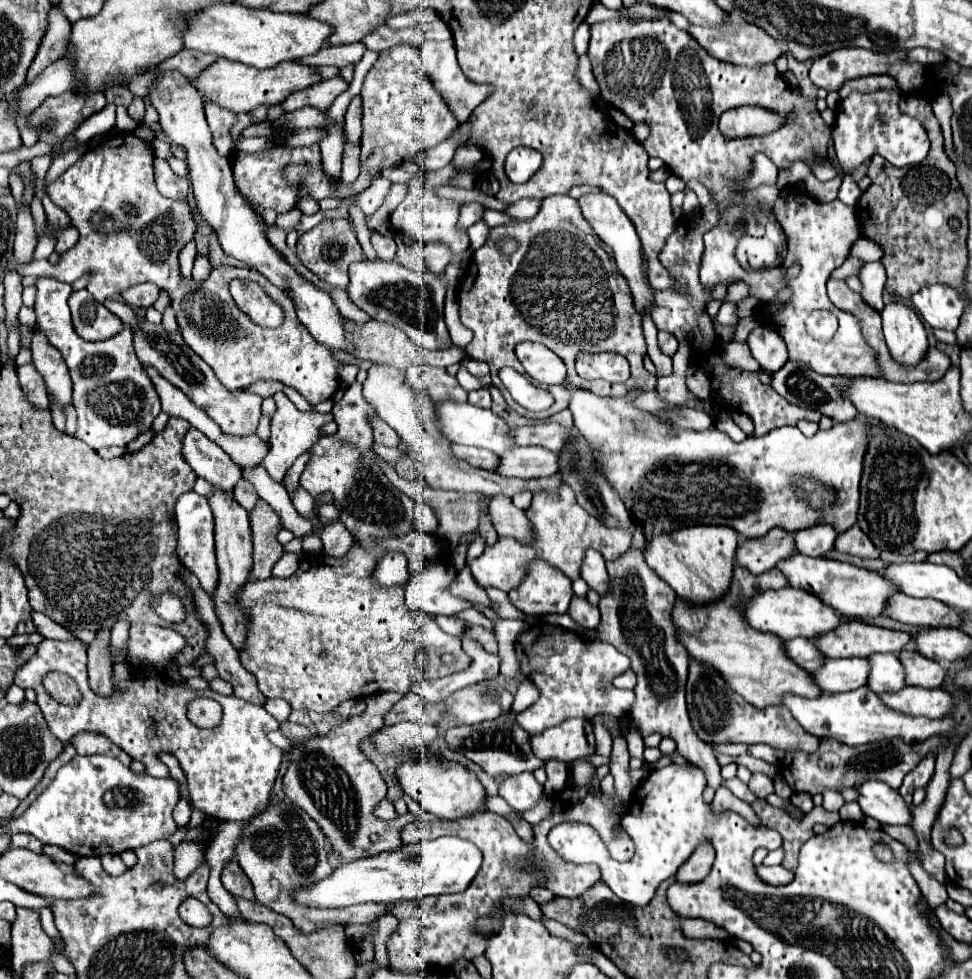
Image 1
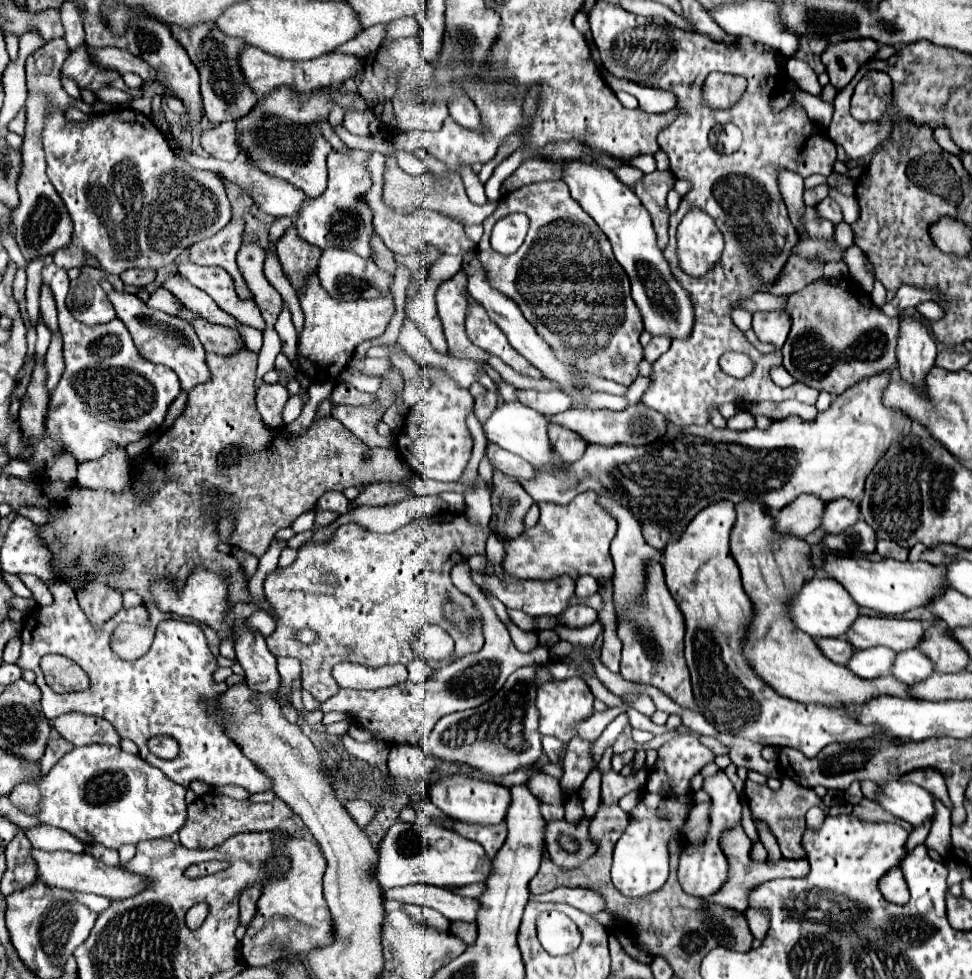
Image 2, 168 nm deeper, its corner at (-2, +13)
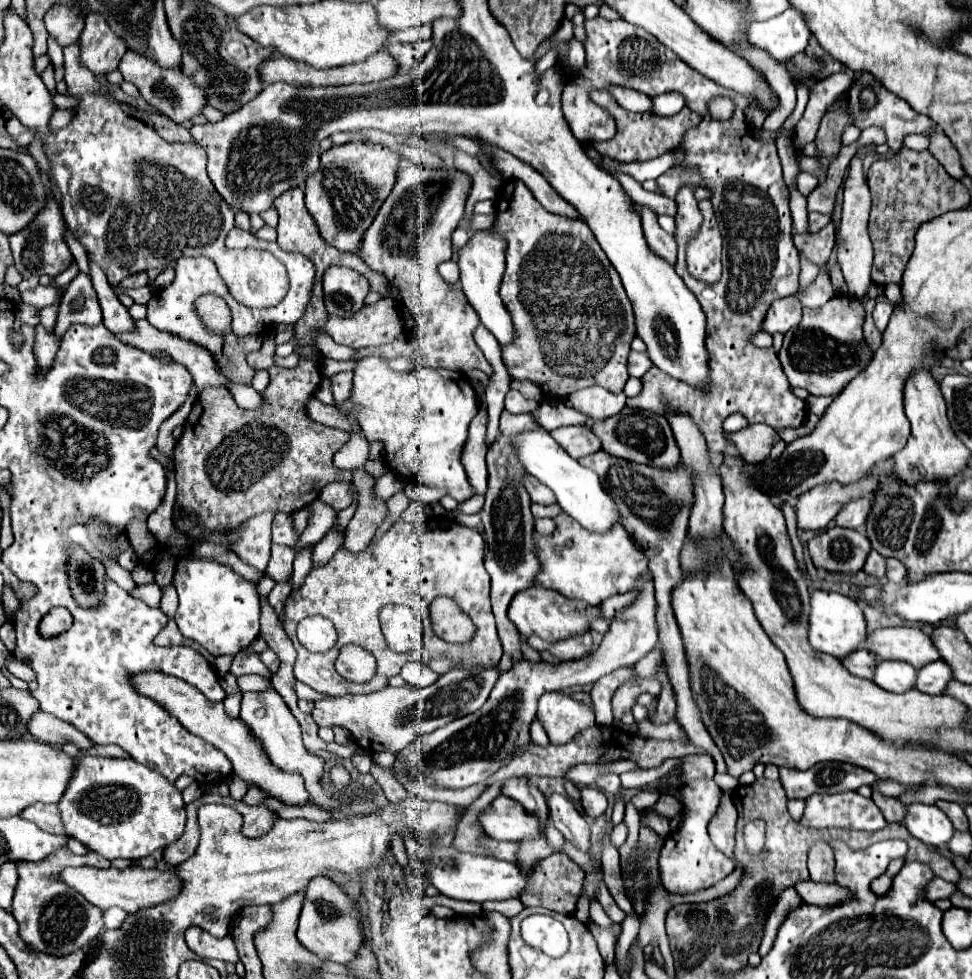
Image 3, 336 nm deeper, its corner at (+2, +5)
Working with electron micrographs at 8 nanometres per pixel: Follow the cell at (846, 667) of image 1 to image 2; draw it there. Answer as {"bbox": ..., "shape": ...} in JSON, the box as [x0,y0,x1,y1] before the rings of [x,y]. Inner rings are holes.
{"bbox":[846,648,896,678],"shape":[[[866,648],[856,650],[846,666],[860,678],[880,678],[892,674],[892,660],[896,660],[896,652],[890,648]]]}

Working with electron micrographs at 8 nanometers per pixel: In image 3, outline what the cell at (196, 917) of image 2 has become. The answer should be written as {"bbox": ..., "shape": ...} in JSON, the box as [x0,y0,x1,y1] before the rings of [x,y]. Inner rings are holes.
{"bbox":[184,926,238,962],"shape":[[[190,926],[184,932],[186,944],[192,952],[205,959],[226,960],[226,962],[238,962],[238,952],[236,946],[232,944],[230,935],[224,938],[214,938],[208,932],[204,932],[198,926]]]}

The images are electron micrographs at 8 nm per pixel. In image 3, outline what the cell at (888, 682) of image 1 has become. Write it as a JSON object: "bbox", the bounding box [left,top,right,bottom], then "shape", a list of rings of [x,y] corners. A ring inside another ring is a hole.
{"bbox":[916,660,952,694],"shape":[[[936,660],[934,664],[926,664],[916,674],[916,688],[924,694],[940,694],[946,684],[952,680],[952,670],[948,670],[948,664],[942,660]]]}

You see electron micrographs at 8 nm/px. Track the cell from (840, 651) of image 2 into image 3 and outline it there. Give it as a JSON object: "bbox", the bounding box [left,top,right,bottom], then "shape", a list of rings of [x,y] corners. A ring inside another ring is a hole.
{"bbox":[842,648,880,678],"shape":[[[858,648],[854,650],[852,654],[848,654],[844,660],[842,660],[842,666],[852,672],[854,676],[858,678],[872,678],[872,672],[874,672],[874,664],[880,662],[876,660],[876,656],[872,656],[872,652],[868,652],[866,648]]]}

